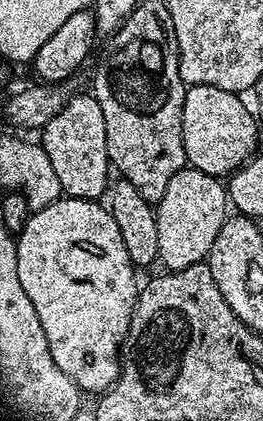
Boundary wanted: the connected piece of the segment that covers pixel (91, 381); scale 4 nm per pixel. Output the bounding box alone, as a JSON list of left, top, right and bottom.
[16,197,140,393]

